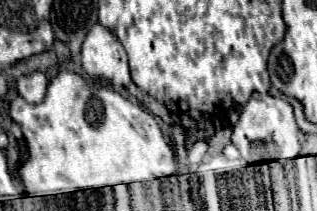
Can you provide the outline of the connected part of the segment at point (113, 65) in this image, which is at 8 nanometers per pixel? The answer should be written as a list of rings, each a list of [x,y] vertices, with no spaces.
[[[99,22],[87,32],[81,48],[83,70],[91,78],[105,78],[113,88],[127,88],[131,82],[127,54],[119,38]]]

